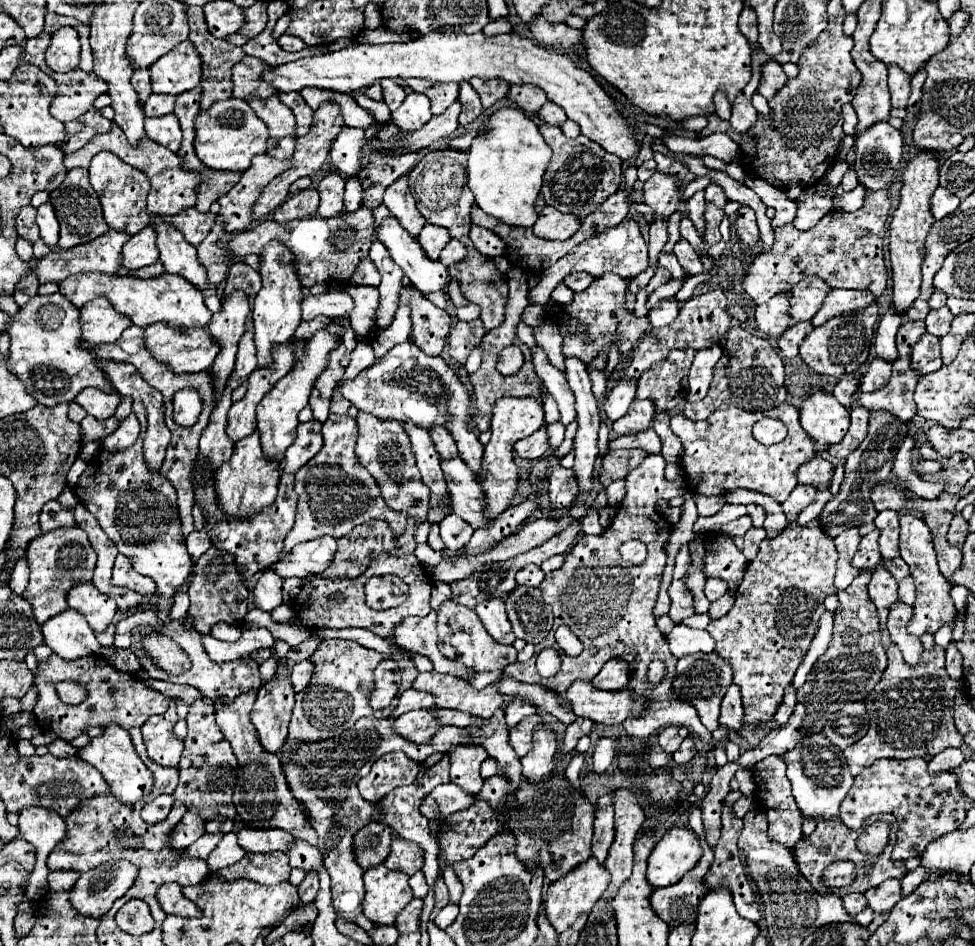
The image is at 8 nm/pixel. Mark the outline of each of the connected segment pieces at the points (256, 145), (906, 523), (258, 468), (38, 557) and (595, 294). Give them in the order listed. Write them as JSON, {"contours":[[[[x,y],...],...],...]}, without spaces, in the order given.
{"contours":[[[[222,100],[208,112],[200,112],[196,118],[196,156],[214,170],[248,170],[250,160],[256,154],[266,154],[268,138],[270,134],[266,130],[266,124],[254,114],[246,100]]],[[[900,514],[900,556],[910,566],[910,576],[914,578],[914,584],[916,584],[914,614],[910,622],[906,624],[906,630],[916,638],[924,634],[934,634],[938,628],[946,626],[954,618],[952,614],[956,614],[956,608],[948,596],[950,582],[942,578],[942,572],[938,570],[938,564],[936,564],[934,546],[930,542],[930,528],[926,526],[924,520],[912,514]]],[[[254,432],[252,436],[240,440],[234,446],[232,458],[226,464],[222,464],[216,472],[214,490],[218,496],[218,506],[228,518],[240,518],[240,520],[252,518],[254,514],[272,506],[278,490],[278,480],[280,480],[278,464],[264,458],[260,448],[260,436],[258,432]]],[[[80,526],[60,528],[54,532],[46,532],[28,542],[28,560],[30,560],[30,582],[26,586],[24,598],[32,604],[34,616],[40,624],[48,618],[66,610],[66,594],[78,582],[92,582],[94,566],[96,566],[94,548],[88,542],[86,532]]],[[[604,274],[604,276],[596,278],[590,288],[578,292],[570,306],[558,306],[558,308],[550,310],[550,312],[556,312],[556,310],[562,312],[564,310],[566,314],[578,318],[582,324],[588,326],[588,336],[592,340],[590,344],[586,344],[580,336],[570,336],[568,330],[566,330],[566,324],[560,322],[560,330],[562,330],[562,336],[564,336],[564,344],[562,344],[564,356],[576,356],[582,362],[590,362],[598,352],[608,352],[612,336],[620,334],[622,336],[622,340],[620,340],[620,360],[630,358],[632,348],[638,342],[638,338],[642,338],[642,334],[646,330],[650,330],[650,322],[646,318],[636,318],[632,312],[626,312],[626,300],[624,300],[626,298],[626,288],[628,288],[628,280],[624,280],[616,274]]]]}

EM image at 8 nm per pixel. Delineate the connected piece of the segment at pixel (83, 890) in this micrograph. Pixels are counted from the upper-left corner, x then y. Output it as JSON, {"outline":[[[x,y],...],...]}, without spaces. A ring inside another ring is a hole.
{"outline":[[[112,860],[84,872],[70,890],[72,908],[90,918],[100,918],[116,898],[124,896],[136,880],[136,868],[126,860]]]}

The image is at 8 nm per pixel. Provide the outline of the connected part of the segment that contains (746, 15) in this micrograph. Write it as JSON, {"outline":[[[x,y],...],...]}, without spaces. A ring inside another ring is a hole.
{"outline":[[[744,6],[742,14],[740,14],[740,32],[750,40],[750,42],[756,42],[758,40],[758,20],[756,20],[756,14],[754,10],[750,10],[750,6]]]}

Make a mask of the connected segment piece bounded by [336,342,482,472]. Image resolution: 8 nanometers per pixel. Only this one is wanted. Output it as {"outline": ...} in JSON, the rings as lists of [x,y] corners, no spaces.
{"outline":[[[404,342],[394,346],[384,358],[362,370],[356,378],[340,382],[336,390],[358,410],[374,414],[382,420],[396,420],[400,424],[420,426],[426,430],[430,426],[446,426],[458,444],[460,458],[474,472],[480,472],[482,444],[478,440],[478,432],[472,428],[470,394],[454,370],[440,356],[426,356],[412,342]]]}

